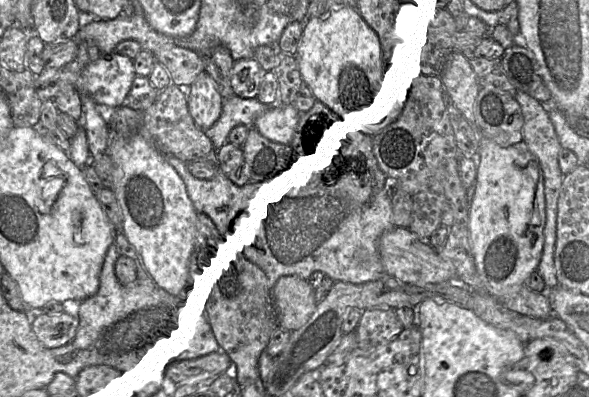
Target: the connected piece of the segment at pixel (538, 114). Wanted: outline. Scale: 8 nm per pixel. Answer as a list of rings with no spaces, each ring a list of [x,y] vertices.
[[[517,91],[514,98],[520,105],[524,117],[524,125],[522,130],[523,148],[529,151],[537,159],[543,173],[546,224],[544,228],[543,251],[537,272],[544,280],[546,290],[550,290],[559,286],[554,266],[554,250],[557,236],[558,198],[564,177],[558,162],[559,153],[562,147],[554,126],[549,118],[546,107],[523,91]]]

